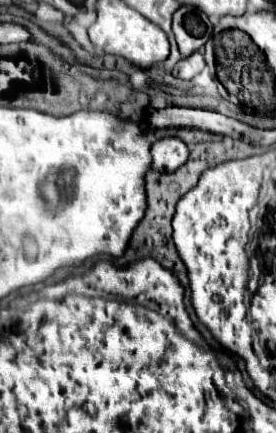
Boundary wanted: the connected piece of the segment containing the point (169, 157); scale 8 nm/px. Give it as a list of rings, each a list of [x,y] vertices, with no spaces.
[[[162,138],[162,140],[152,144],[150,154],[152,154],[152,170],[174,172],[186,162],[190,152],[188,152],[188,146],[182,140]]]

